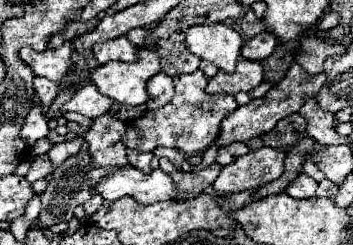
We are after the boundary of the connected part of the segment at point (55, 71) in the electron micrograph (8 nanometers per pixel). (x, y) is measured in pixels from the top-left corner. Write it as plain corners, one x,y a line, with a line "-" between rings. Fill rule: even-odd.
65,42
57,50
47,48
43,52
37,52
33,48
21,48
19,56
33,68
33,74
45,76
53,82
61,82
61,78
65,78
75,68
73,52
75,52
73,42

